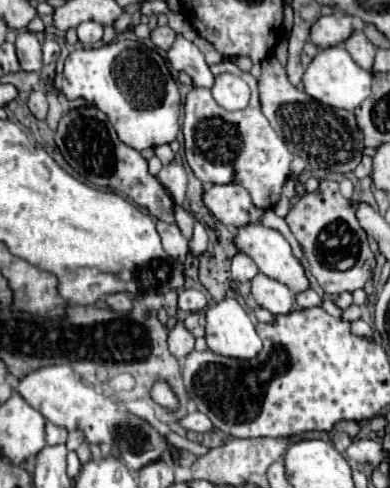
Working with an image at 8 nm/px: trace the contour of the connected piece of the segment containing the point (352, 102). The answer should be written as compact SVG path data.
M334 45L334 47L320 49L318 55L310 61L310 65L304 71L302 85L304 85L304 91L316 101L336 109L354 111L366 97L370 97L372 73L362 69L342 45Z

